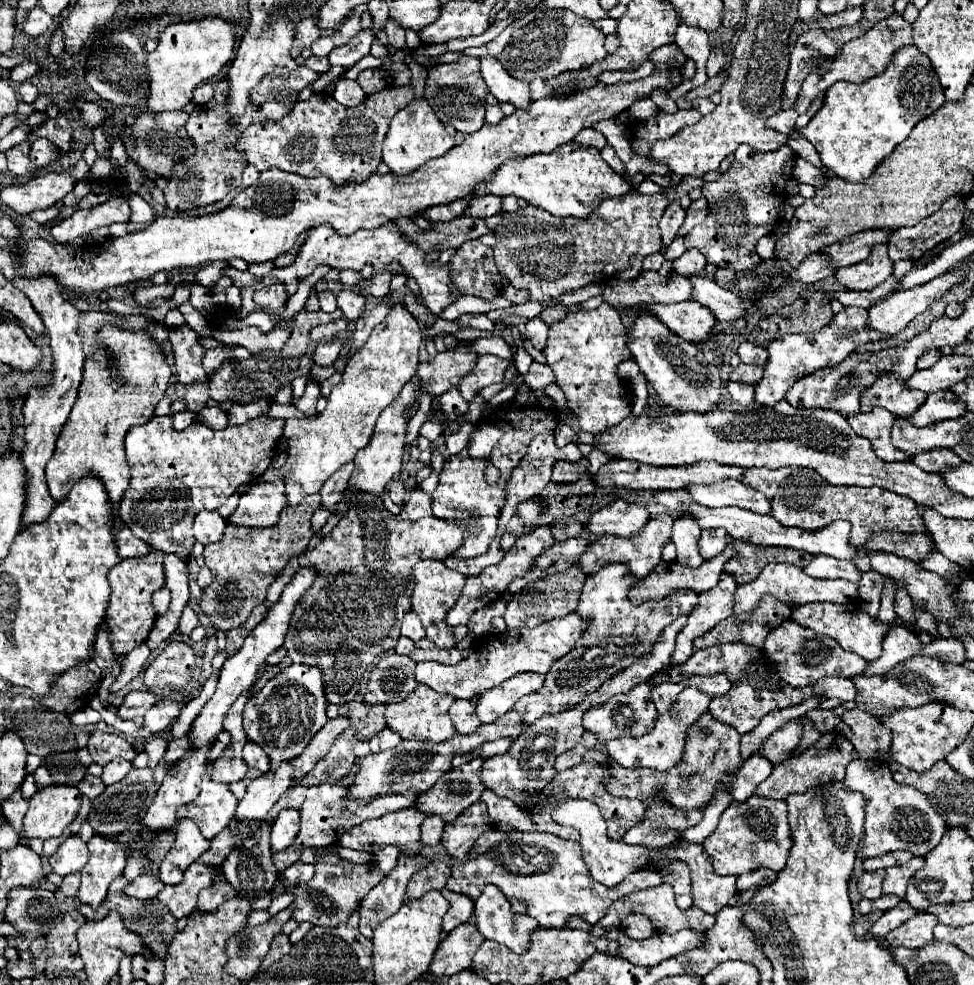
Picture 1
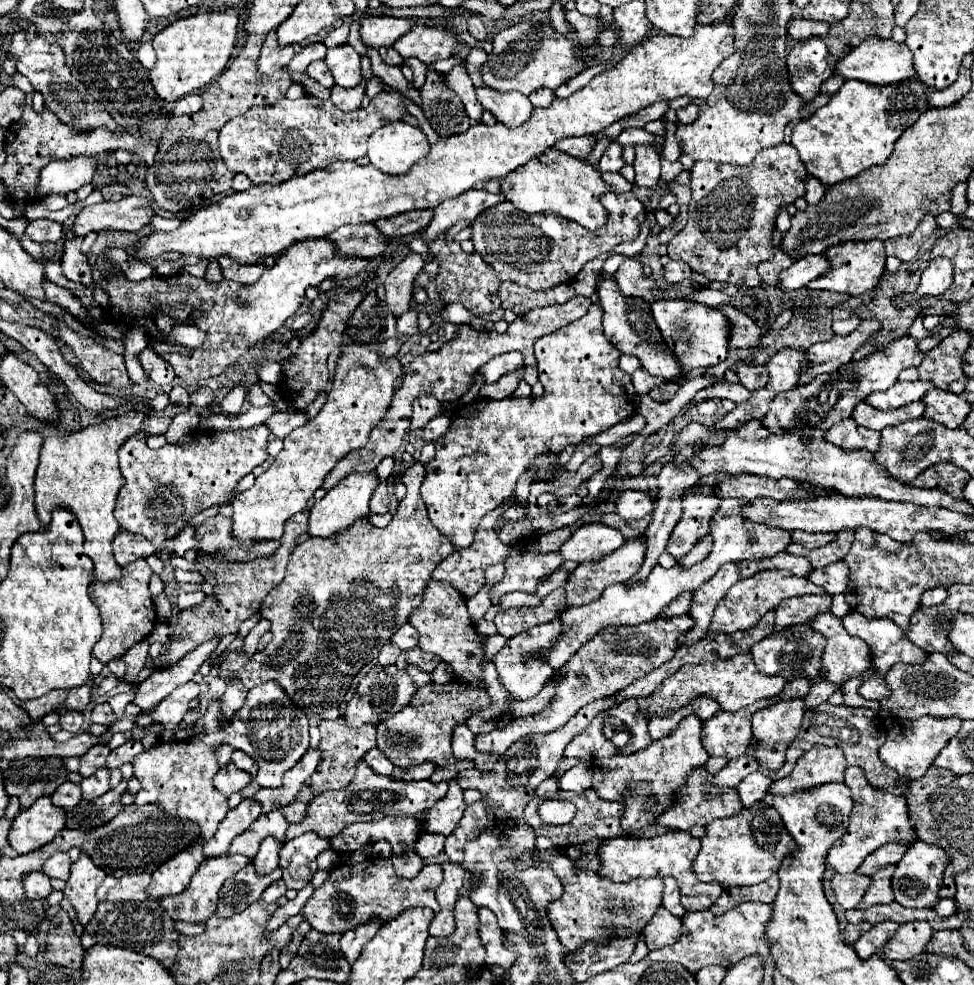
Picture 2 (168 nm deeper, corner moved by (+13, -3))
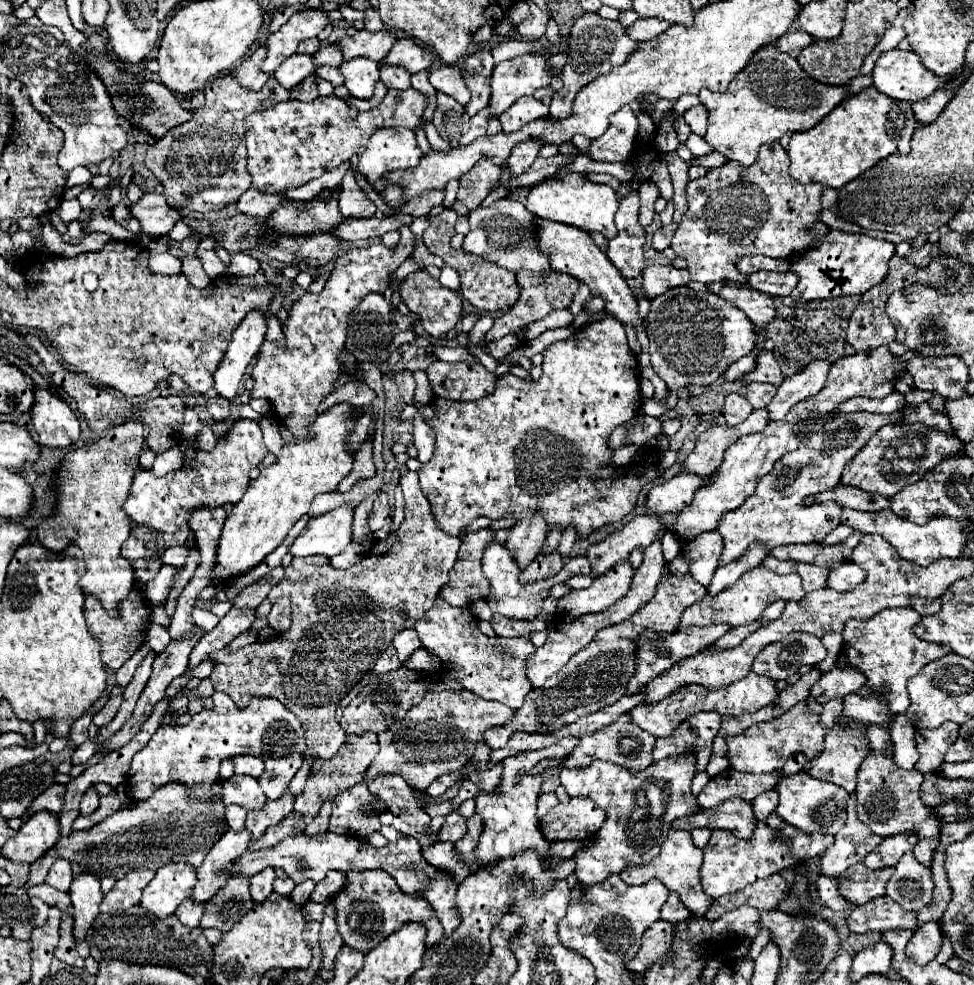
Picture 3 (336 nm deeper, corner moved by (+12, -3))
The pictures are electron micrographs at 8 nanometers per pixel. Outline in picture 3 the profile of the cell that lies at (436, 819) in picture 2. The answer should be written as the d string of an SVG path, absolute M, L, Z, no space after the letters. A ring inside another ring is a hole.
M458 810L450 812L446 816L446 822L444 826L440 828L438 832L438 838L442 842L456 842L456 840L462 840L464 838L464 832L466 832L466 824L464 824L464 818L458 814Z

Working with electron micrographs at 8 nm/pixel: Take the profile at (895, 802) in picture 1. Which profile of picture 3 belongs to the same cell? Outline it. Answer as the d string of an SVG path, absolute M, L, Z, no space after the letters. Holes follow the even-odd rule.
M850 794L848 798L846 812L848 812L846 824L836 834L834 846L830 846L820 860L820 874L830 878L840 876L852 864L862 862L882 842L880 836L872 834L870 828L858 820L854 794Z

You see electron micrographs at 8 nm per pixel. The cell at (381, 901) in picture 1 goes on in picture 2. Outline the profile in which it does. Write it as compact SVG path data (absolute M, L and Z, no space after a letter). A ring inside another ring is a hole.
M371 920L371 924L361 924L353 932L341 934L341 952L347 956L347 960L353 964L361 952L361 948L375 936L375 932L381 928L379 920Z

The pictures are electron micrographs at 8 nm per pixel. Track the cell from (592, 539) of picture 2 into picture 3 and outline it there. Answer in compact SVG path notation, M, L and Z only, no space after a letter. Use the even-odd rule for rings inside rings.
M654 514L636 516L628 526L624 526L622 532L608 536L604 542L600 542L588 550L588 560L592 564L592 572L596 572L596 574L608 572L618 562L628 560L632 550L646 548L652 544L652 540L662 538L666 530L668 530L668 526L662 522L660 516L654 516Z

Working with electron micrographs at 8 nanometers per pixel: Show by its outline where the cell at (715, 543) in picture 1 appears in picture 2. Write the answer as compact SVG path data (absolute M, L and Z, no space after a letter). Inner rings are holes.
M707 534L707 536L703 536L703 540L699 540L695 546L693 546L693 550L681 560L681 564L683 566L693 566L693 564L699 564L701 560L705 560L707 558L707 554L711 552L711 536Z

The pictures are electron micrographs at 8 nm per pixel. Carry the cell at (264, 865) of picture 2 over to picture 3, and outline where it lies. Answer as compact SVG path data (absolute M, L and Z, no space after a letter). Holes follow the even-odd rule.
M266 868L250 878L250 894L252 894L254 904L262 904L272 894L274 878L276 878L274 868Z

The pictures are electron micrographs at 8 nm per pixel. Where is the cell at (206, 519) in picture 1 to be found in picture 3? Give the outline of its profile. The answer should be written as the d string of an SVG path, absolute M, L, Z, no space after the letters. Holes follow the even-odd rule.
M174 546L174 548L168 548L164 554L162 554L162 564L170 564L170 566L184 566L186 558L188 558L188 552L190 548L186 546Z

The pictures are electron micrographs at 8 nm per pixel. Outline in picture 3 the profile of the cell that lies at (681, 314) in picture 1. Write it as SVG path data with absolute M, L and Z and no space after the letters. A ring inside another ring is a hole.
M688 286L670 288L664 296L658 296L650 302L648 312L648 338L650 338L650 354L652 354L652 366L656 374L668 384L670 390L670 404L676 404L678 396L676 390L686 384L698 384L708 386L716 382L730 364L734 364L738 358L750 354L756 348L756 326L748 320L748 316L736 308L732 302L726 302L714 292L694 292Z

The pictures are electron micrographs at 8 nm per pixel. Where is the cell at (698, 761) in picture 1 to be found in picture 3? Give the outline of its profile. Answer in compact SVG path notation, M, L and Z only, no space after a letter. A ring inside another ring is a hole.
M732 798L712 810L700 810L694 816L684 816L672 822L676 830L694 830L694 828L710 828L710 830L728 830L736 838L752 838L756 828L756 818L752 806L746 800Z

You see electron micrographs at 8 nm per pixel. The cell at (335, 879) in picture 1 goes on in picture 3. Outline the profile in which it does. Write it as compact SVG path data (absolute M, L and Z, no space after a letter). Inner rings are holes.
M366 870L366 872L348 872L346 886L342 892L338 892L332 902L336 904L338 912L338 932L348 948L356 948L362 954L368 954L374 950L384 938L388 938L392 932L400 930L408 922L418 922L426 928L426 946L434 946L442 938L442 926L438 918L434 916L430 904L424 900L424 896L408 896L404 894L392 876L388 876L384 870Z

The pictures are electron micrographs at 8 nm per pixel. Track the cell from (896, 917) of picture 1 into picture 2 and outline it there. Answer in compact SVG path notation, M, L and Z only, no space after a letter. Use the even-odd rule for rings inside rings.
M885 920L885 924L875 924L867 934L863 934L855 942L855 952L859 954L859 958L865 960L871 954L879 952L883 948L883 944L895 934L897 928L899 928L899 924L895 924L893 920Z

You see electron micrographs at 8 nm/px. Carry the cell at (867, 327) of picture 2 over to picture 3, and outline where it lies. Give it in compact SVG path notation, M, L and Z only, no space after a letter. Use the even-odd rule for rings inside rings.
M814 360L802 372L786 378L784 384L778 388L778 394L768 404L770 422L782 420L794 404L798 404L810 396L816 396L824 386L828 370L830 370L828 362Z

